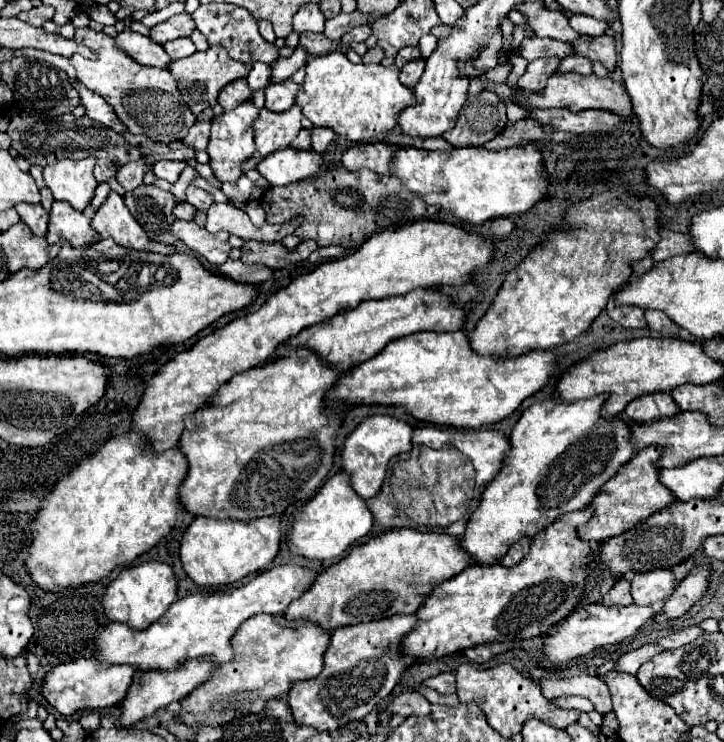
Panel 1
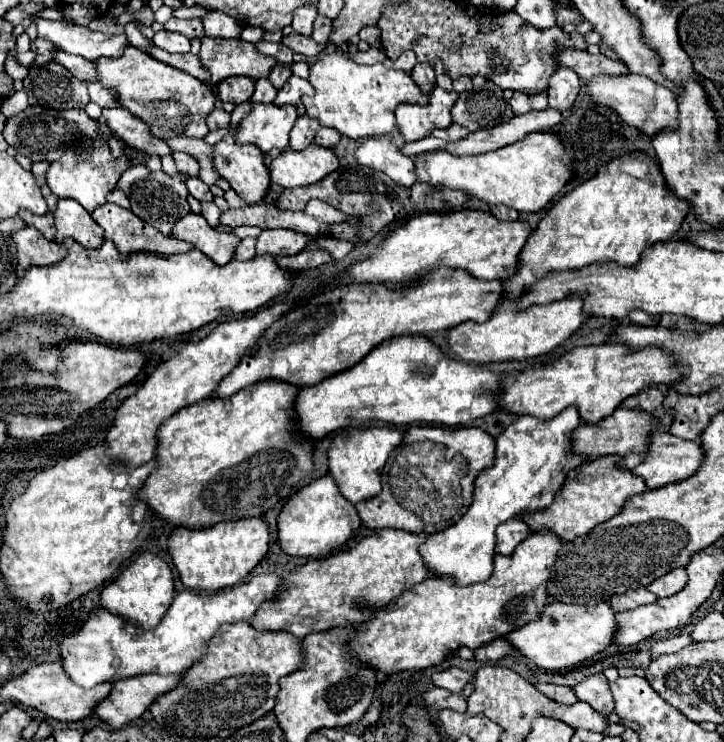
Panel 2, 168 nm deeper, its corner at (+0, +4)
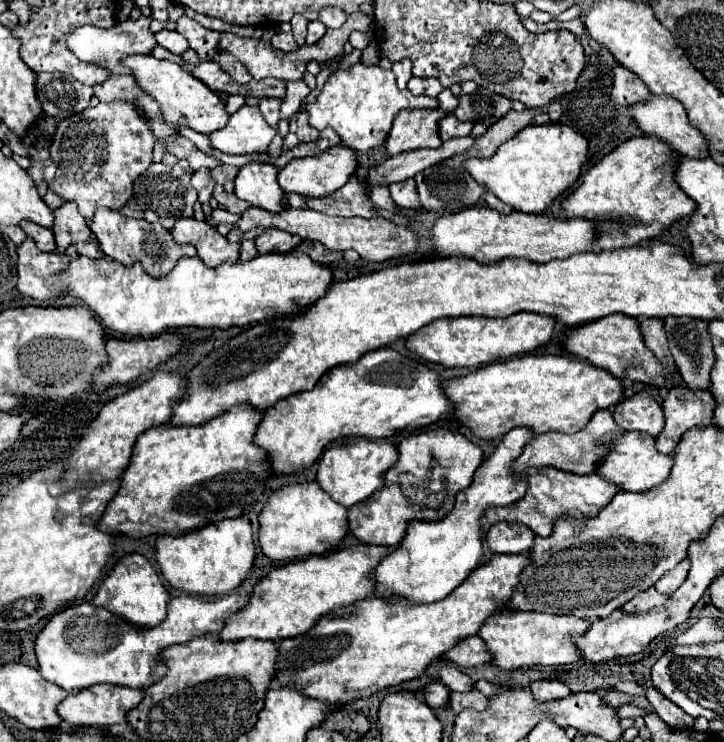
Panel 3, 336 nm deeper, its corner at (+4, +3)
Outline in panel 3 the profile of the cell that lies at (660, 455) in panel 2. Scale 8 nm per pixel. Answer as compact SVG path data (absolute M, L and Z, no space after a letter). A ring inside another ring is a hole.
M623 432L617 436L617 442L613 442L613 452L601 462L601 468L597 472L617 484L623 490L629 492L647 492L655 488L657 484L665 482L665 478L671 474L673 468L673 456L671 454L661 454L655 448L655 438L645 434L645 432Z

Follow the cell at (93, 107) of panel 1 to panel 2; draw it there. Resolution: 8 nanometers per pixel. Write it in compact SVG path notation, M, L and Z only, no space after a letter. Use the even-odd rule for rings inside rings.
M123 107L103 109L103 119L127 145L135 149L141 149L141 151L147 151L149 155L159 155L159 157L173 153L173 149L169 149L169 145L163 139L151 135L151 129L145 121L125 111Z

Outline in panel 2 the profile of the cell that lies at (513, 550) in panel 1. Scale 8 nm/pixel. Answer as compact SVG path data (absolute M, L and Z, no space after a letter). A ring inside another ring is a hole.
M509 519L497 527L495 551L501 555L511 555L515 547L531 535L531 529L521 519Z

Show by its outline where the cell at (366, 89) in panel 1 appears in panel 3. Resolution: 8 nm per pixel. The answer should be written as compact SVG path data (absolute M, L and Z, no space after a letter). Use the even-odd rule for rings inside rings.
M355 64L351 70L337 70L329 76L329 80L325 82L323 90L319 92L319 96L315 98L315 102L307 104L305 110L309 114L309 124L317 130L323 130L327 126L331 126L339 138L343 140L343 144L347 144L347 148L351 150L371 150L379 144L385 142L389 130L391 130L391 122L395 118L395 114L403 108L437 108L437 100L429 98L429 96L413 96L409 90L399 90L395 84L395 76L391 70L381 70L379 66L365 66L365 64Z

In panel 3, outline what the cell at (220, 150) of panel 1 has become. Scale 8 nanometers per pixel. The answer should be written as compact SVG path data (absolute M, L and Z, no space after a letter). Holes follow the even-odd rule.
M253 162L245 164L235 178L235 196L251 202L253 206L281 212L283 190L277 184L277 168L267 162Z

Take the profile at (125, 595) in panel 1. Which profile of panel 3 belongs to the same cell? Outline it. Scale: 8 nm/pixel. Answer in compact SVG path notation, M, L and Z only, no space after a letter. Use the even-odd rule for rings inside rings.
M141 554L123 556L115 564L115 568L107 574L107 578L101 582L101 586L93 598L95 606L101 606L101 608L121 616L123 620L127 620L139 628L153 628L153 626L161 624L165 620L167 602L169 602L169 592L165 590L153 564Z

